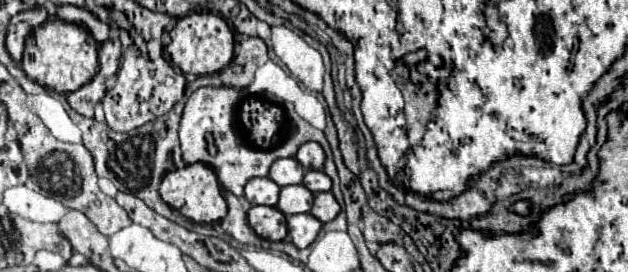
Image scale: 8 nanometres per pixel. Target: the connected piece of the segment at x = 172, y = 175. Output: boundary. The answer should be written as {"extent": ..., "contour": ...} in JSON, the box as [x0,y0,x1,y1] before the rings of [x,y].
{"extent":[159,162,227,224],"contour":[[[195,162],[195,164],[183,166],[175,172],[169,172],[161,182],[159,194],[165,204],[169,204],[173,210],[179,210],[183,216],[187,216],[195,222],[211,224],[211,222],[219,222],[227,214],[227,204],[221,194],[217,174],[211,166],[207,166],[203,162]]]}

